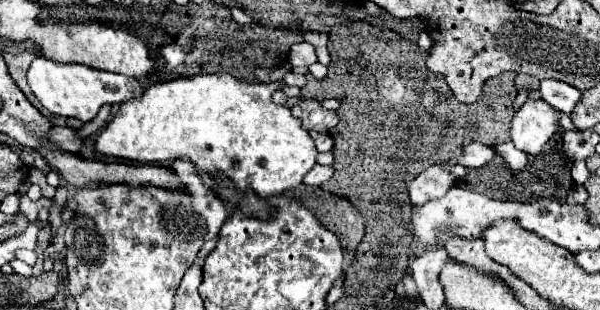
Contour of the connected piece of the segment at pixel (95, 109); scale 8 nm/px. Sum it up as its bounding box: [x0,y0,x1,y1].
[27,55,143,123]

